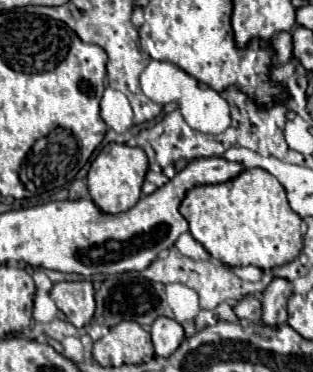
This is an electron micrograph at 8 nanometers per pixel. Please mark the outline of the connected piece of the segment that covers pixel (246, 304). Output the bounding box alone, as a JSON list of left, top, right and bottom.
[235,297,261,323]

